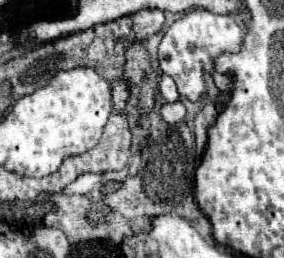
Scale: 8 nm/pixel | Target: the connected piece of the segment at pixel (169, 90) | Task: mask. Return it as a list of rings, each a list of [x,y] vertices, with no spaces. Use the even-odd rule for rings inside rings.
[[[162,75],[160,93],[162,93],[162,97],[164,97],[168,103],[174,103],[174,101],[180,99],[180,95],[178,95],[178,91],[176,91],[176,83],[174,83],[168,75]]]

